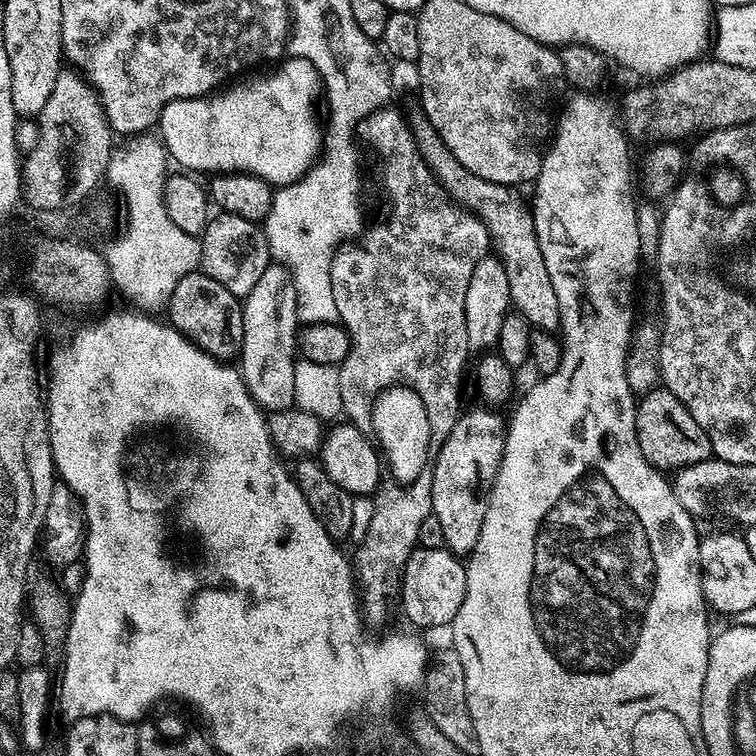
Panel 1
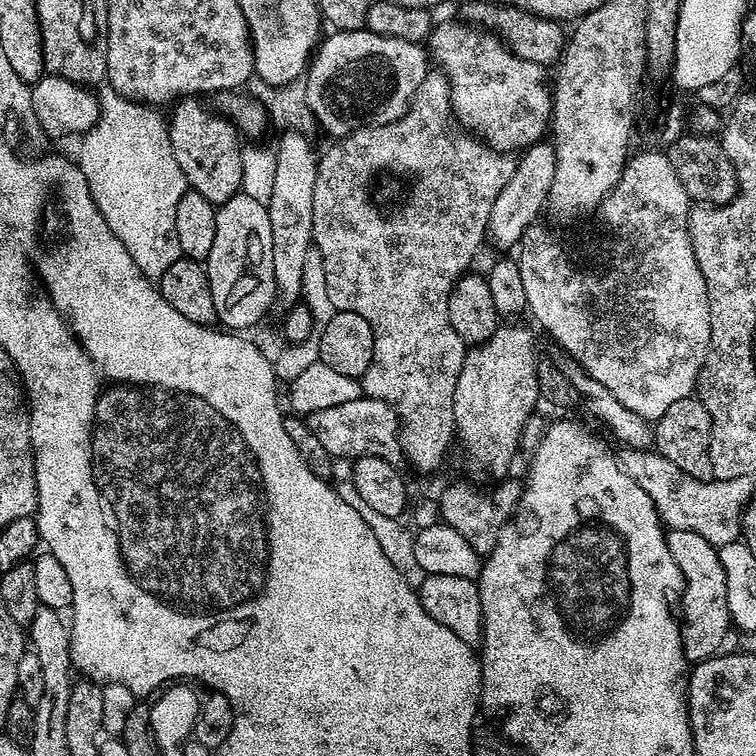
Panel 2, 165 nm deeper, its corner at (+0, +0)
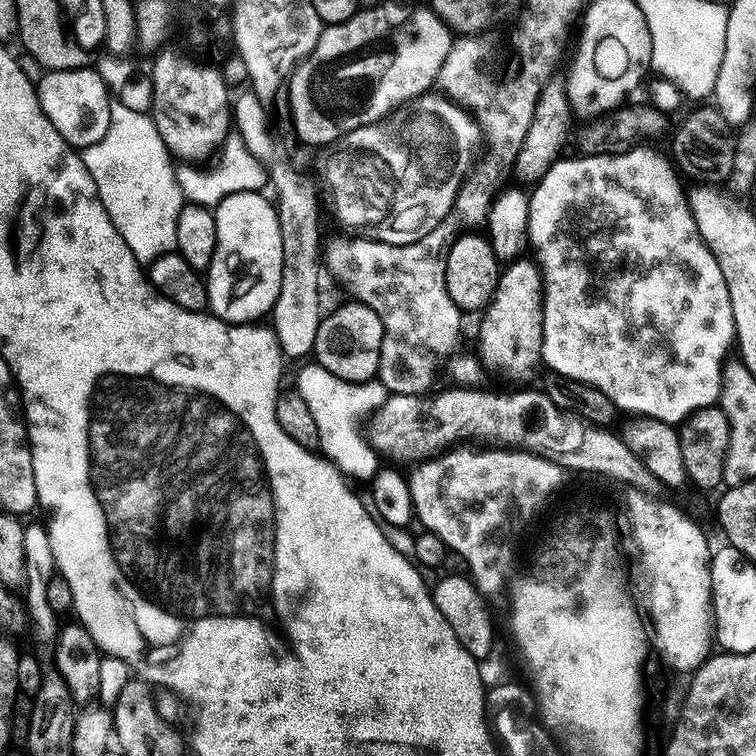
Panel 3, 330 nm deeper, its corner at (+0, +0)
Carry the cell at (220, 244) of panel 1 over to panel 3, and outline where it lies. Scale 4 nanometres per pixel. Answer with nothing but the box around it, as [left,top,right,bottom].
[206,191,282,324]

